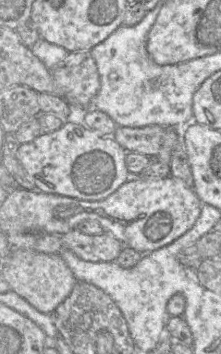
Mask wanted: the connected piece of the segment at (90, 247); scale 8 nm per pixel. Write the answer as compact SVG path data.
M72 230L61 236L64 246L72 250L79 258L91 261L115 261L124 248L124 244L111 233L89 235Z

